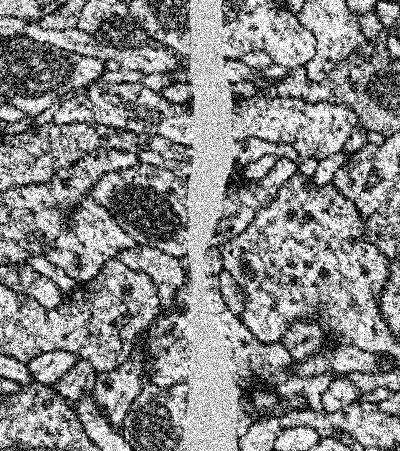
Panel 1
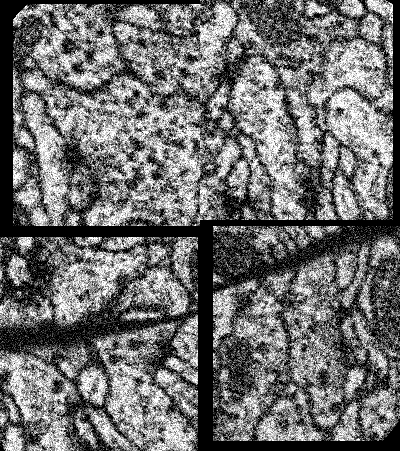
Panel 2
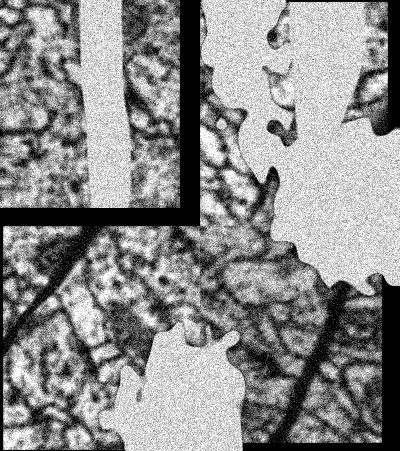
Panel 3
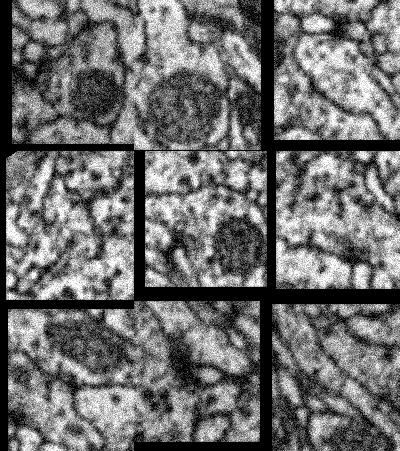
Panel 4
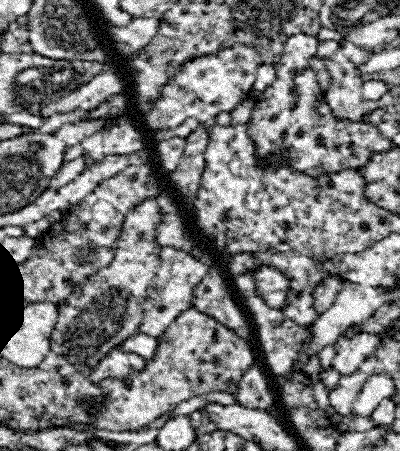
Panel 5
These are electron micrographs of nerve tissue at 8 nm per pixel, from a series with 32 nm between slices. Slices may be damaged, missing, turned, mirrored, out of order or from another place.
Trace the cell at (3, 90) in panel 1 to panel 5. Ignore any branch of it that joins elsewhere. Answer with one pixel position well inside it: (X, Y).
(19, 170)

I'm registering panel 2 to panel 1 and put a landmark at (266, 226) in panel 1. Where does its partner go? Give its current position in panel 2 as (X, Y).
(199, 189)

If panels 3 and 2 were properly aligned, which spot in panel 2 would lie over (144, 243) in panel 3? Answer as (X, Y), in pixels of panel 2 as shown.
(310, 308)

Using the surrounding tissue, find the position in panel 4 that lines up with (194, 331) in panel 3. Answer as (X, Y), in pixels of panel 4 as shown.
(101, 409)

